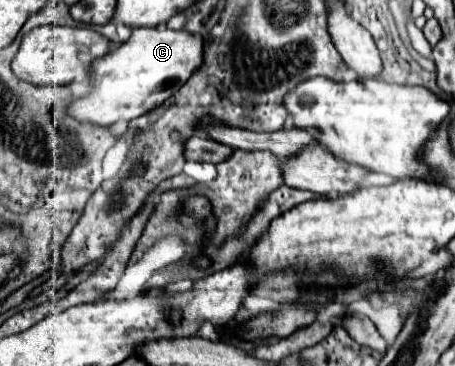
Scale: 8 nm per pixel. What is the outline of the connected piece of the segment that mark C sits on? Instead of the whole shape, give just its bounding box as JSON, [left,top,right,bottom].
[67,27,203,125]

